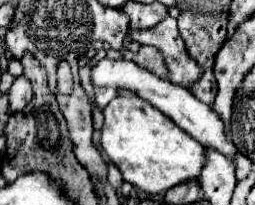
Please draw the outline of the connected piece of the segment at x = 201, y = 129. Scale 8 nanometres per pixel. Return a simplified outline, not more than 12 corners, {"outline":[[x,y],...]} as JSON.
{"outline":[[127,60],[91,72],[95,106],[139,94],[201,146],[233,160],[223,120],[191,90]]}

